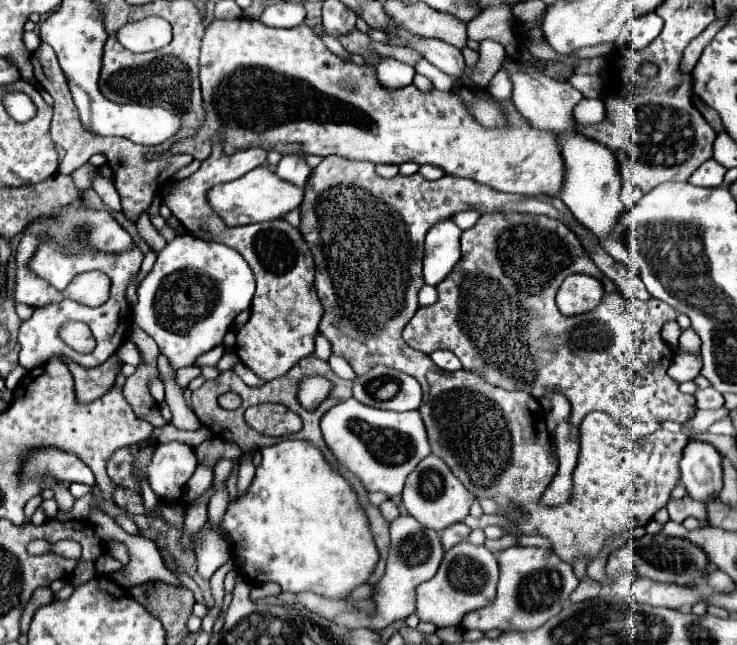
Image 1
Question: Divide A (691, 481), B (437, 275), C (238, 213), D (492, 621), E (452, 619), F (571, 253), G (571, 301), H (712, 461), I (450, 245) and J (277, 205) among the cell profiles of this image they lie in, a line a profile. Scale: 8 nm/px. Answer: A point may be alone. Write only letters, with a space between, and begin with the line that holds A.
A H
B I
C J
D
E
F
G

